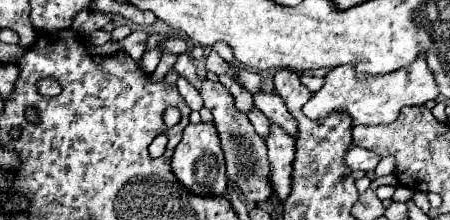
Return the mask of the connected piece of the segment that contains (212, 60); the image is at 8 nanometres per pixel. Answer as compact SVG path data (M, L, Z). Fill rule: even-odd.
M211 50L209 56L207 56L207 70L209 72L215 72L219 76L219 74L227 72L227 62L215 50Z

